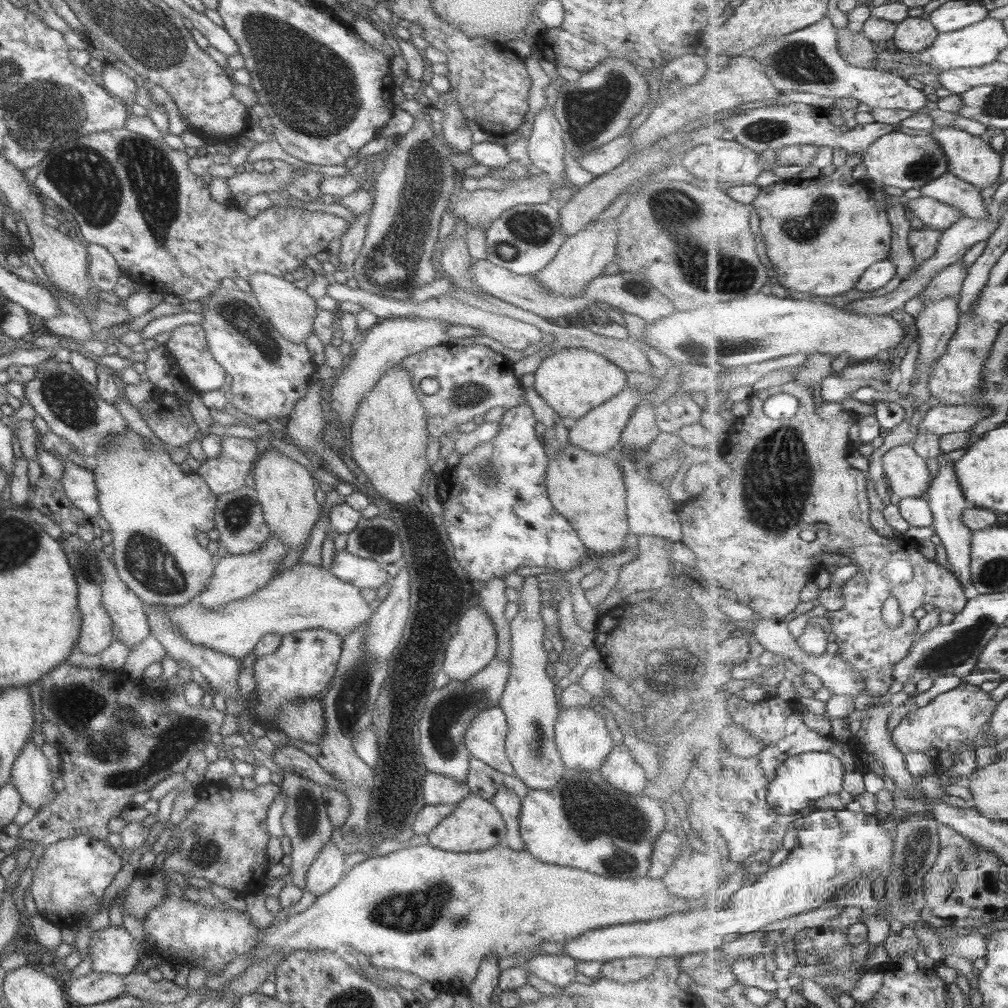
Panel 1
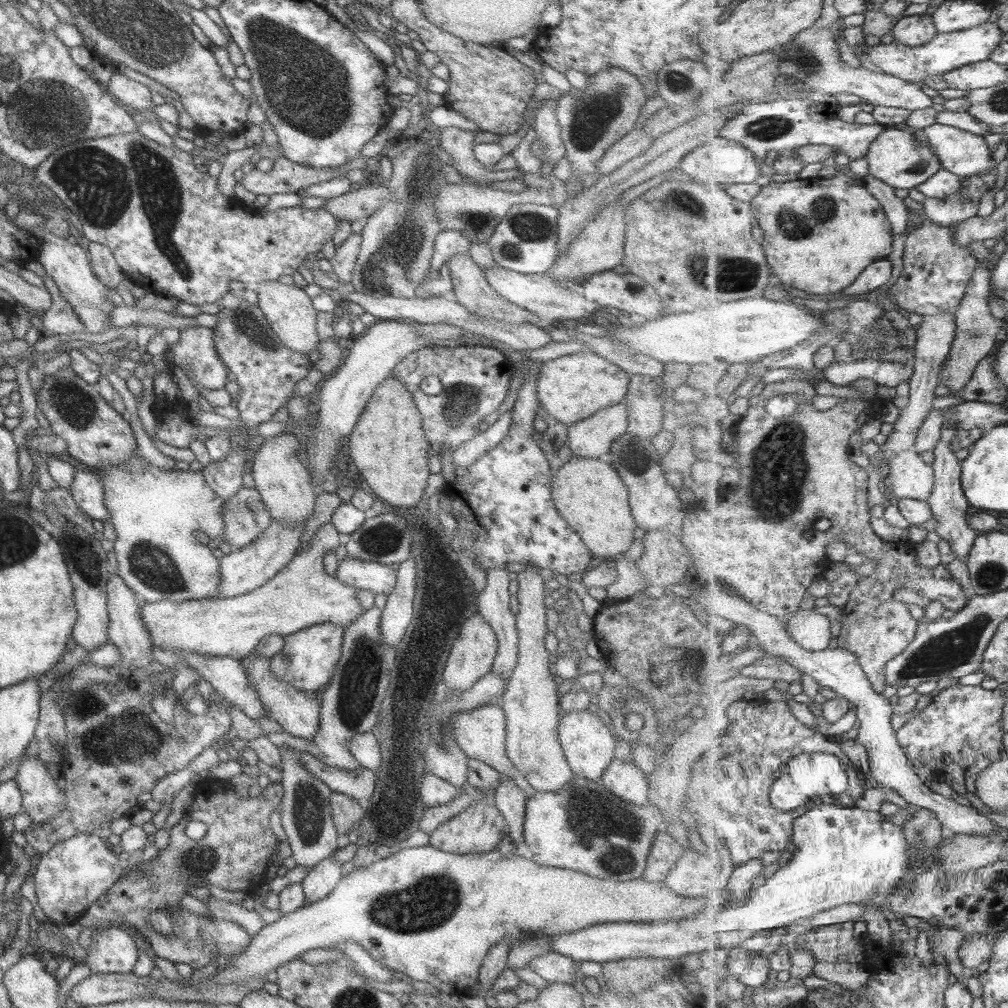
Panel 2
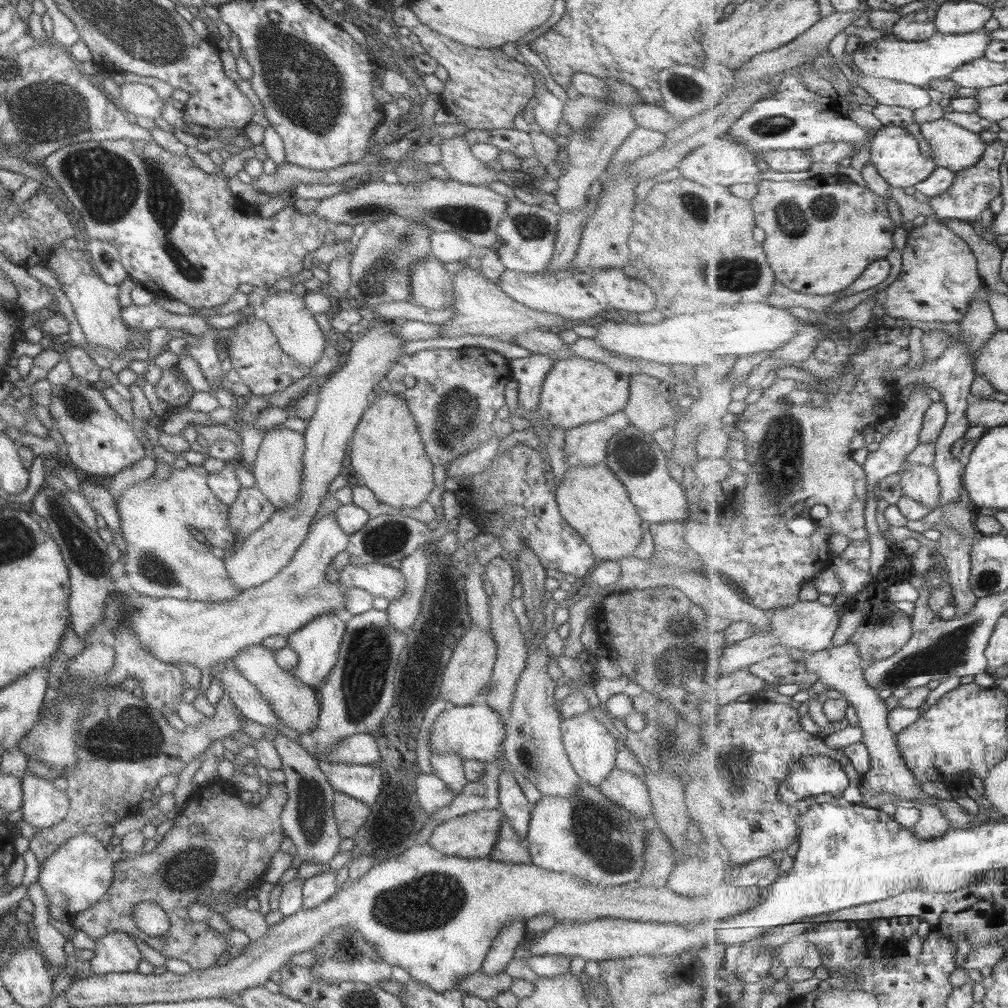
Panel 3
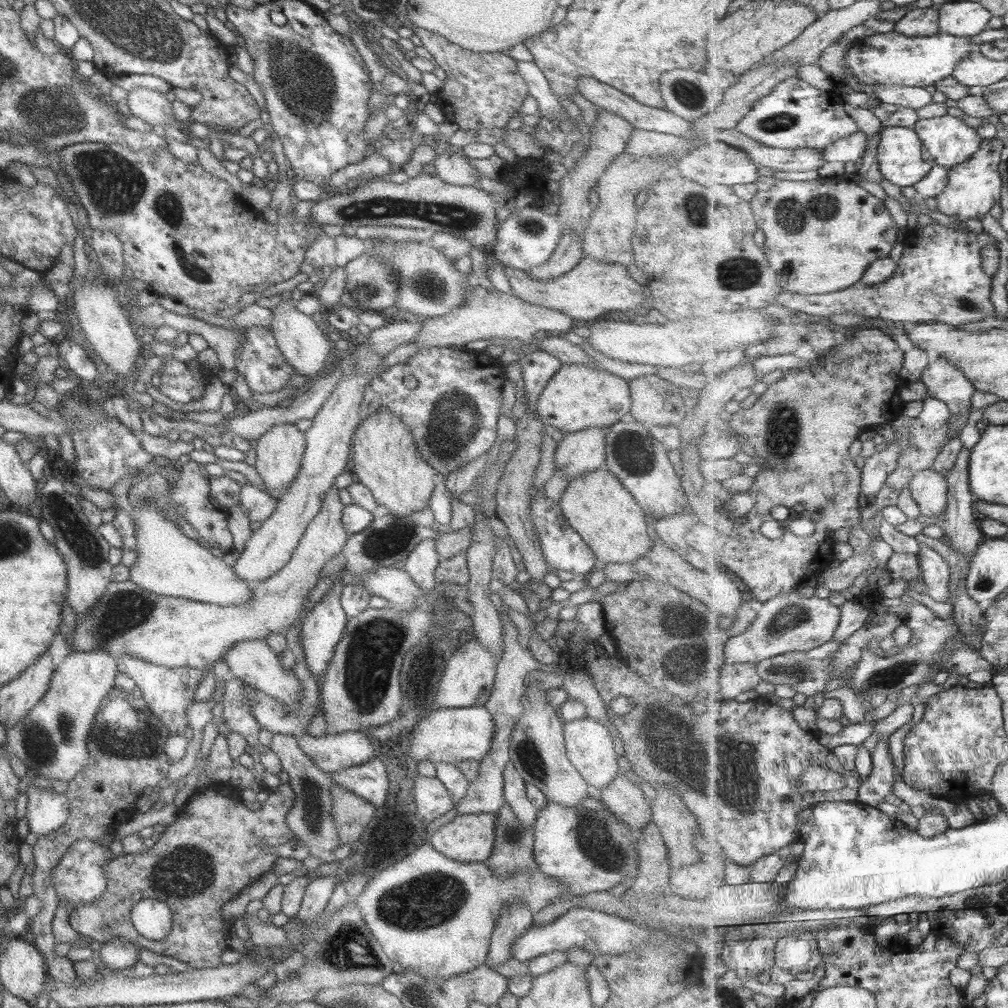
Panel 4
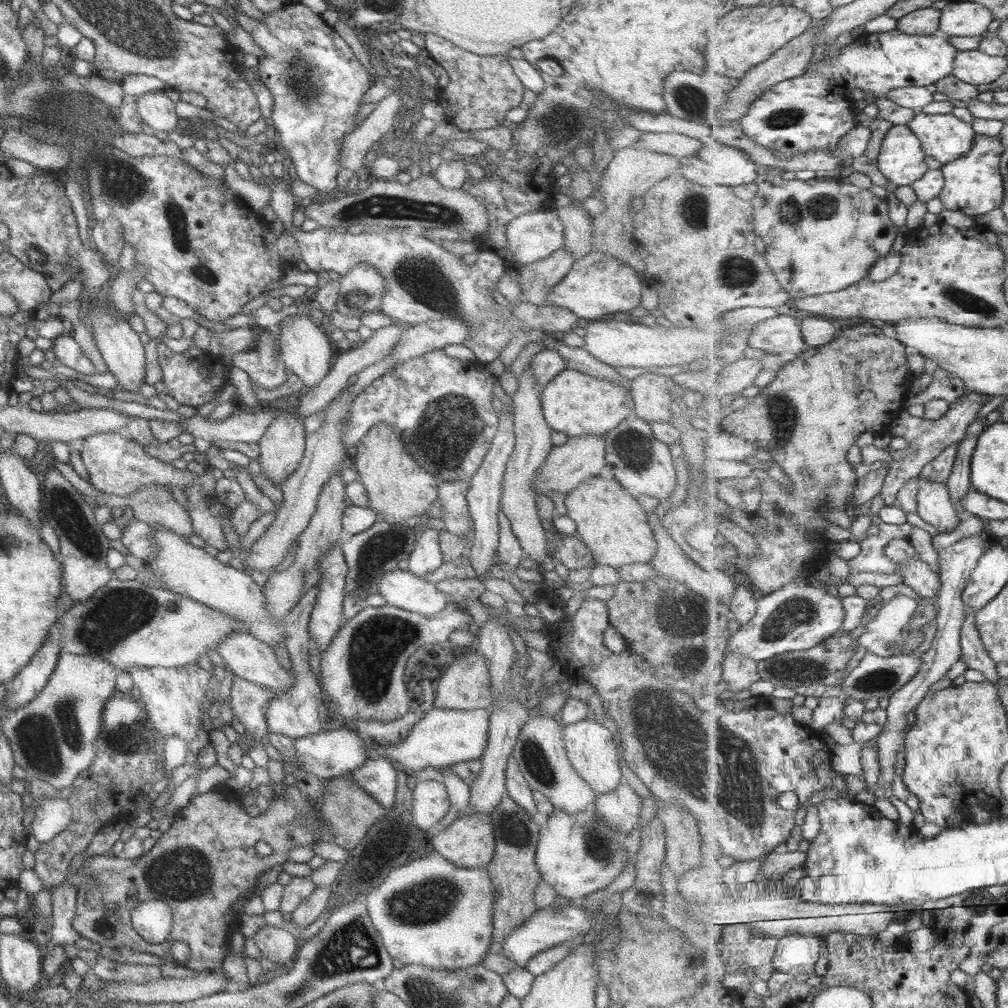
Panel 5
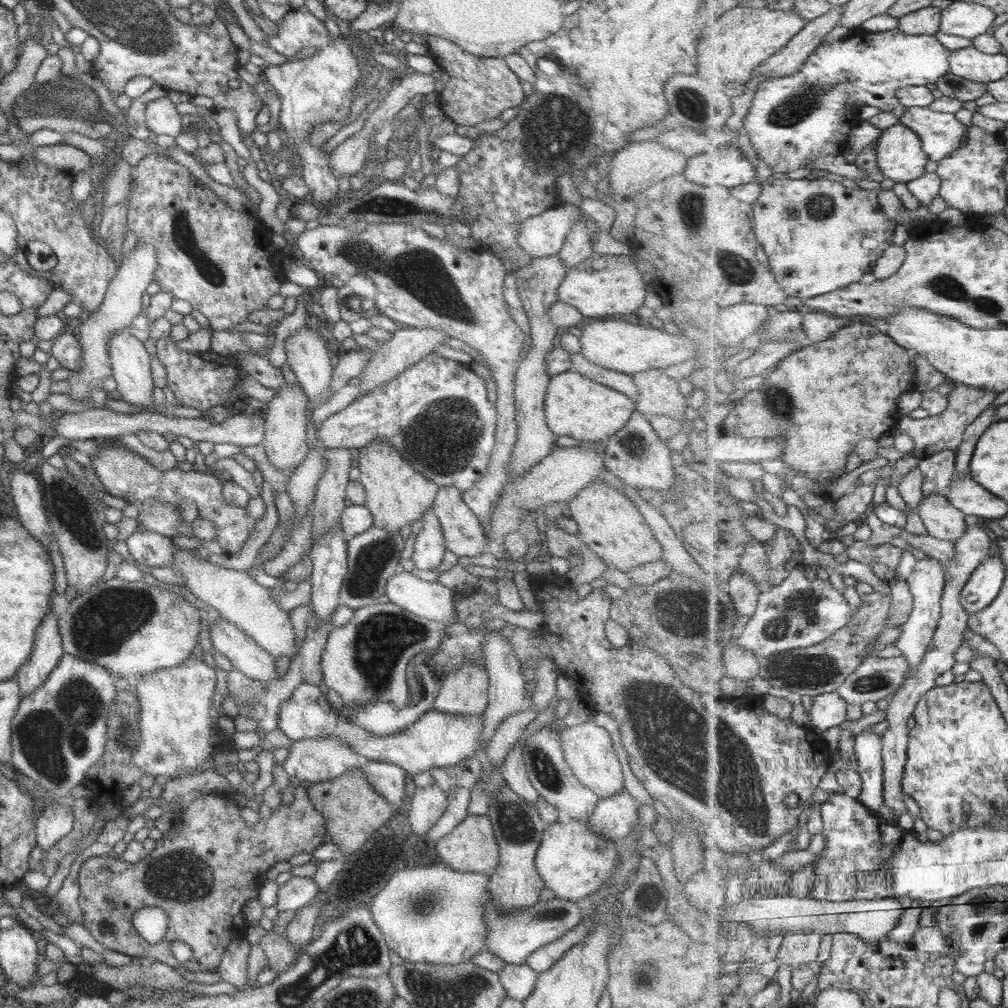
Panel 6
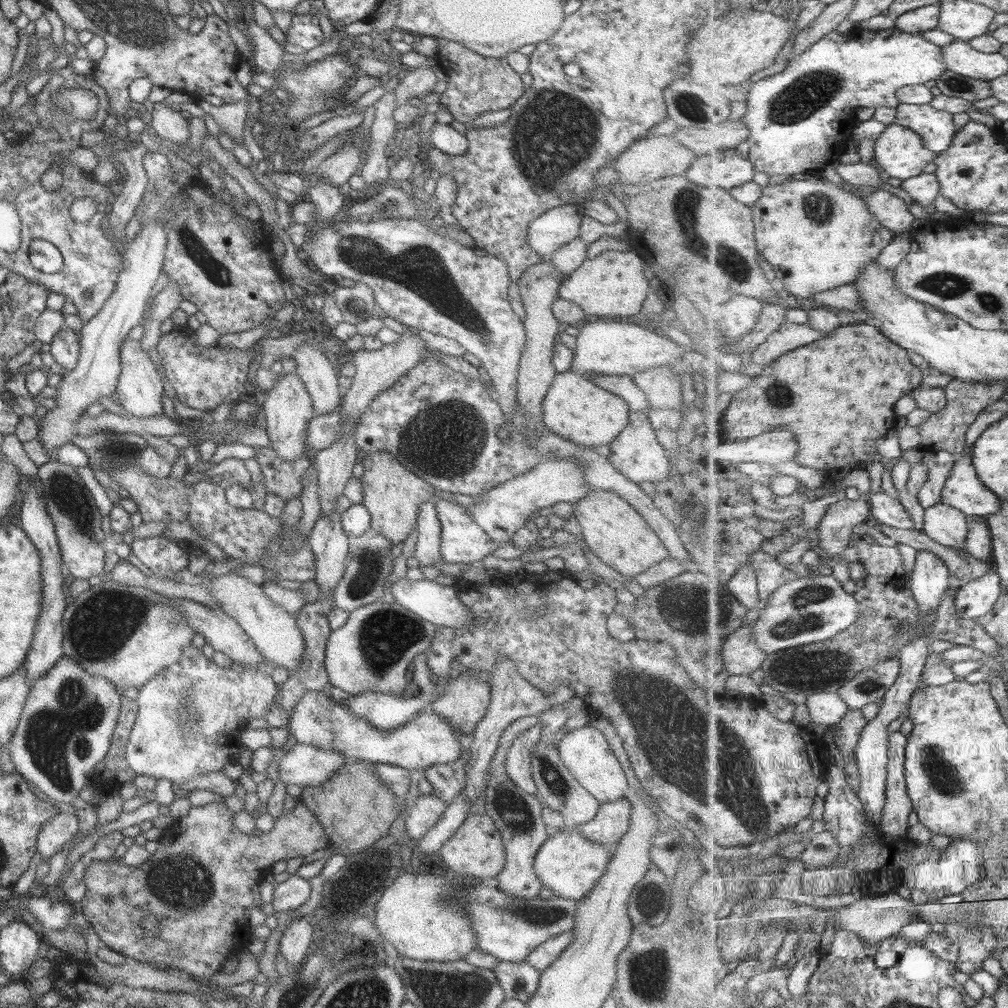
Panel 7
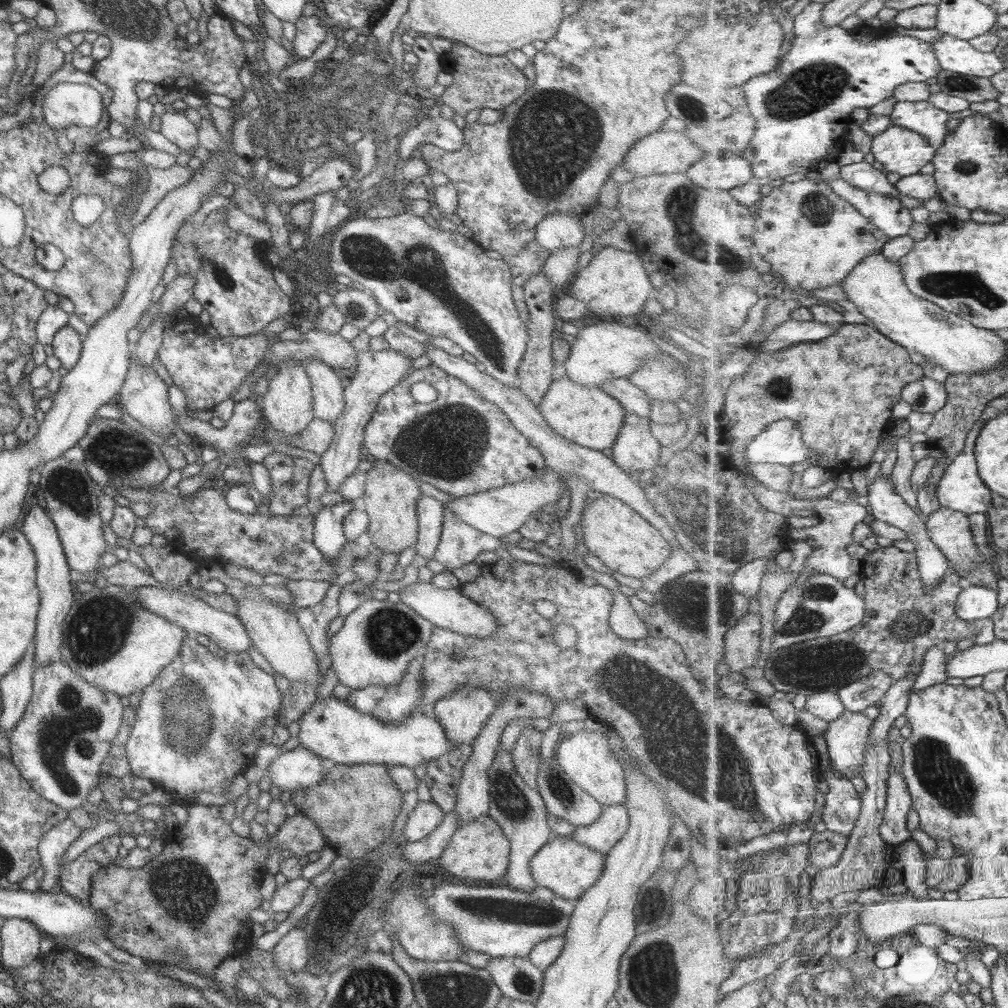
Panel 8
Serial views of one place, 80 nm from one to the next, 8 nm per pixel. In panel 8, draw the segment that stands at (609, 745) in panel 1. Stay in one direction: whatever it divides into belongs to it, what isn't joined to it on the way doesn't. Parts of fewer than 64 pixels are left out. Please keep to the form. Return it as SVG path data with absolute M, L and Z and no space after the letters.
M581 730L573 735L562 735L555 750L554 759L559 769L581 791L601 804L601 807L623 805L625 772L622 764L613 757L609 743L601 732Z

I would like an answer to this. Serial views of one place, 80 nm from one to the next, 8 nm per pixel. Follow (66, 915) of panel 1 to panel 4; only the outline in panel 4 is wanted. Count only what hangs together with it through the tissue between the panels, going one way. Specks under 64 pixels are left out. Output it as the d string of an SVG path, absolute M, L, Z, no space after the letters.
M82 838L72 842L68 851L55 864L55 869L51 871L51 886L58 900L65 899L70 904L68 910L80 904L90 903L105 890L107 879L103 875L103 866L104 860L109 857L110 855L93 840Z

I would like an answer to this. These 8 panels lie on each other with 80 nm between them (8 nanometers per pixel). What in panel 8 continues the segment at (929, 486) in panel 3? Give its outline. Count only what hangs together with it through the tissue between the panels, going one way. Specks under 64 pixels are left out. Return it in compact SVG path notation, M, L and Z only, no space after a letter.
M943 508L936 510L925 520L932 542L945 553L950 560L950 570L962 574L976 568L978 563L989 559L975 541L972 523L968 514Z

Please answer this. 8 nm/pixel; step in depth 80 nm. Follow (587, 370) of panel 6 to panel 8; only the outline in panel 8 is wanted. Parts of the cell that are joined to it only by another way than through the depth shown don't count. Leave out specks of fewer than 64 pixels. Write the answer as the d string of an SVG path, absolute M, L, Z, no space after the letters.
M614 378L600 384L599 388L605 395L611 396L625 413L637 416L638 418L649 419L649 400L644 392L633 386L626 378Z

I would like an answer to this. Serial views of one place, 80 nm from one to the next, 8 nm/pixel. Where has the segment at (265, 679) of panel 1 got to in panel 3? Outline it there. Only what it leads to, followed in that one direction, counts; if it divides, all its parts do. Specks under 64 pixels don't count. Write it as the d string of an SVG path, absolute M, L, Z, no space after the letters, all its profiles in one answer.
M339 611L319 613L309 622L301 625L301 628L287 635L286 646L297 654L297 665L290 670L297 680L313 688L327 676L338 655L340 642L345 632L345 617L346 615Z

